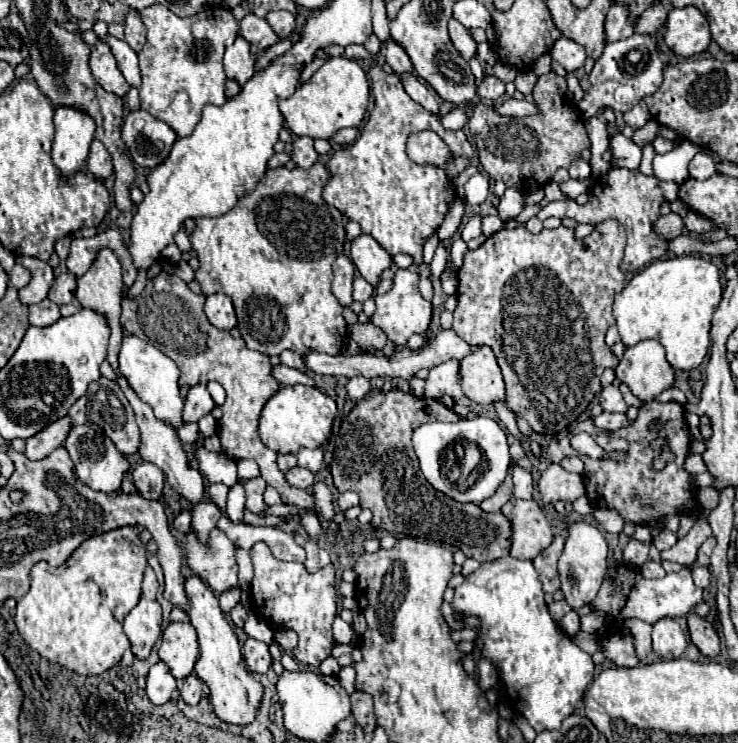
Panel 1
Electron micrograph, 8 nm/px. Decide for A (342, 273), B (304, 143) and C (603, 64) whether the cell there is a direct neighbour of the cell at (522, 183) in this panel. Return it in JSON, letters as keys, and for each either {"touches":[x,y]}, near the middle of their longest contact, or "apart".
{"A":"apart","B":"apart","C":{"touches":[578,112]}}

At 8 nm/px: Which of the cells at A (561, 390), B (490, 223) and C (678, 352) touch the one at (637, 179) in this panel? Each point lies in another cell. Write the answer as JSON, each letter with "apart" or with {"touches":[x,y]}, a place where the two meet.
{"A":{"touches":[626,240]},"B":"apart","C":{"touches":[648,264]}}

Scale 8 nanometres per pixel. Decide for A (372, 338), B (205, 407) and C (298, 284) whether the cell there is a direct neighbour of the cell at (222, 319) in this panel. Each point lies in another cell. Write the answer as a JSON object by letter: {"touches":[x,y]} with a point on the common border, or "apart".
{"A":"apart","B":"apart","C":{"touches":[231,302]}}

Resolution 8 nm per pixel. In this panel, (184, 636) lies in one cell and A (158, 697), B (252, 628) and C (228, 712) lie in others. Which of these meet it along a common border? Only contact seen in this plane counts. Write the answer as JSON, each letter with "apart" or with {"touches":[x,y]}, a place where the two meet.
{"A":{"touches":[169,669]},"B":"apart","C":{"touches":[197,644]}}

